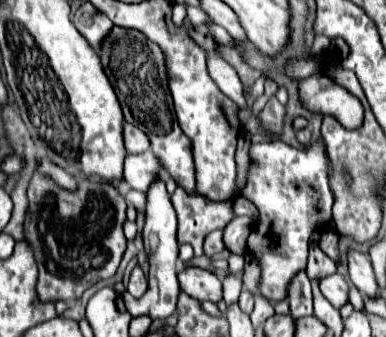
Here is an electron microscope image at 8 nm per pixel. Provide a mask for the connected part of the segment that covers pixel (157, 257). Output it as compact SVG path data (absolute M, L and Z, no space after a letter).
M158 176L148 188L146 200L146 224L142 230L144 250L148 254L150 272L148 272L148 290L140 300L134 300L129 292L124 292L124 306L132 318L150 316L150 318L168 318L176 310L180 286L176 278L176 260L178 260L178 240L176 240L176 216L174 206L170 202L170 194L166 192L166 184L162 176Z

